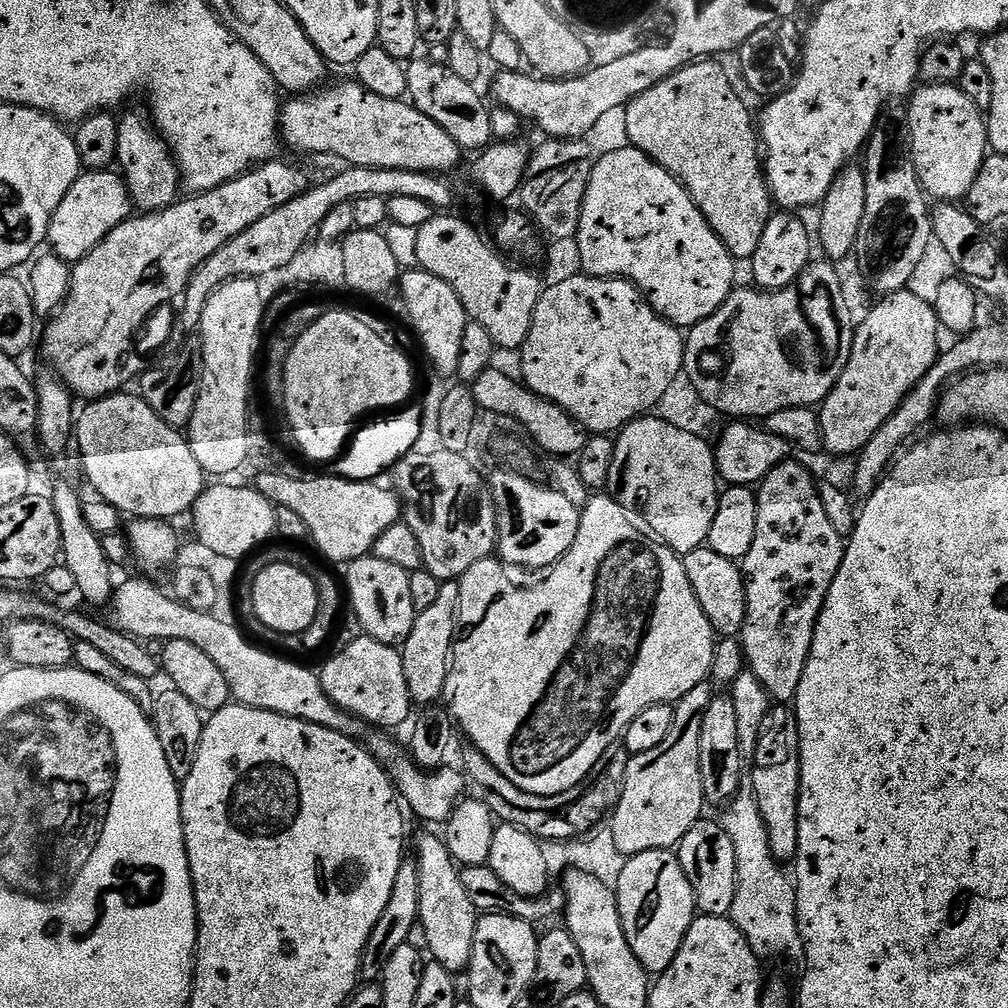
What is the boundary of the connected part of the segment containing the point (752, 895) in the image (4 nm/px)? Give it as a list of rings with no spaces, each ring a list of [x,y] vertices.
[[[744,775],[739,794],[724,814],[722,823],[726,834],[730,834],[730,842],[734,842],[736,863],[736,889],[730,919],[736,923],[738,930],[742,930],[754,954],[761,961],[768,962],[771,956],[784,956],[792,947],[797,947],[800,931],[795,918],[796,890],[793,881],[784,877],[782,864],[772,856],[766,822],[759,812],[751,775]]]

